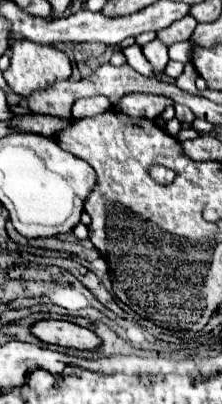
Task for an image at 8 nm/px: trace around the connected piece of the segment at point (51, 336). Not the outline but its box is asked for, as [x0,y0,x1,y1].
[31,319,101,349]

